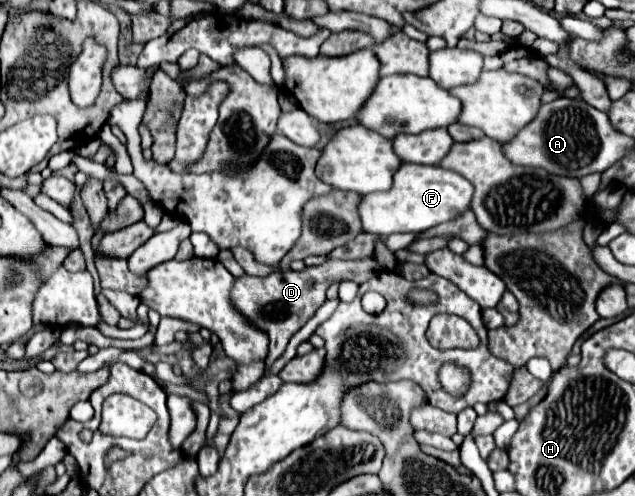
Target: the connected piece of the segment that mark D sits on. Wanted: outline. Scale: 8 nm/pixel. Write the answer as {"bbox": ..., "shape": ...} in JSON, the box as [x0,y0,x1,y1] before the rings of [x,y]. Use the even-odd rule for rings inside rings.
{"bbox":[232,256,382,368],"shape":[[[372,256],[366,260],[328,260],[320,266],[310,266],[302,272],[294,272],[294,270],[272,272],[264,278],[244,274],[242,278],[236,280],[232,288],[232,302],[246,318],[250,318],[250,322],[254,322],[258,328],[268,332],[270,350],[268,350],[266,366],[270,368],[284,354],[286,344],[292,338],[292,334],[296,334],[314,316],[314,312],[324,304],[324,294],[332,282],[354,280],[362,284],[368,278],[372,278],[372,272],[380,272],[380,270],[382,266]]]}

